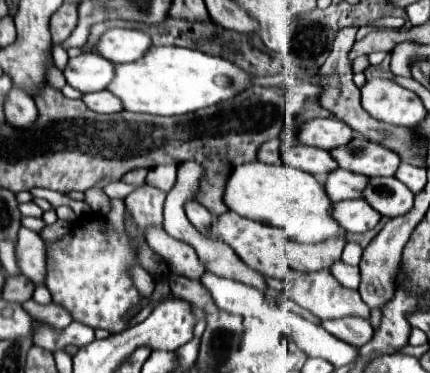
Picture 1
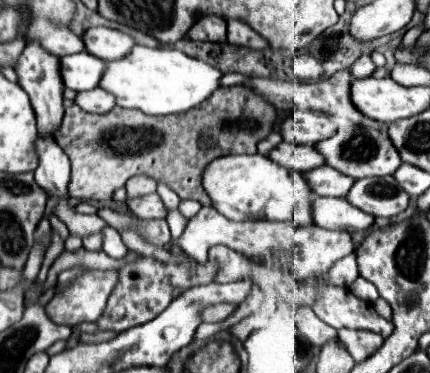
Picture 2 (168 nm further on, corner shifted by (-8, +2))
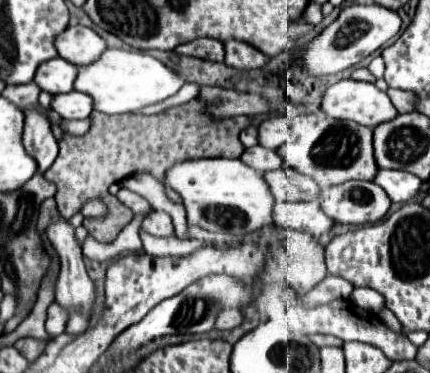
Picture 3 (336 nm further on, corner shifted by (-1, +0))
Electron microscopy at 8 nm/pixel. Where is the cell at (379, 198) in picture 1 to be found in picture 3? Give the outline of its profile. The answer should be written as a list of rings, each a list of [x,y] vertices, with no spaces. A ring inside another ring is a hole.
[[[361,180],[323,188],[319,204],[339,224],[375,224],[391,208],[391,200],[381,186]]]

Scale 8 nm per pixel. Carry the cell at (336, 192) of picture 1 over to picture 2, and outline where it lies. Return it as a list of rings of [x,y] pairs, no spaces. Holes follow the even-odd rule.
[[[330,166],[314,168],[314,170],[306,172],[304,178],[308,180],[308,184],[316,196],[340,196],[340,198],[344,198],[348,194],[348,188],[354,182],[352,178],[336,172]]]

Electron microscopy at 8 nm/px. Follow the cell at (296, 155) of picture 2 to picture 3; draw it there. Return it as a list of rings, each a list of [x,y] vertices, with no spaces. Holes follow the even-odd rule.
[[[253,146],[253,148],[247,148],[245,154],[241,156],[241,160],[249,166],[253,166],[255,170],[261,170],[261,172],[269,172],[269,170],[277,170],[277,168],[283,168],[283,158],[277,150],[271,150],[271,148],[265,148],[265,146]]]

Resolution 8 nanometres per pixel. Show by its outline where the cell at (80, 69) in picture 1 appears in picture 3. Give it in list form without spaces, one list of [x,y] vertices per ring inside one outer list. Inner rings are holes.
[[[53,58],[37,68],[35,84],[49,94],[65,94],[73,90],[77,74],[79,74],[79,66],[63,58]]]

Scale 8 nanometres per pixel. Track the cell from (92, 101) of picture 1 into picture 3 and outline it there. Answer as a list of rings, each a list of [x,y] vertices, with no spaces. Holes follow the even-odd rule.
[[[73,90],[67,94],[57,94],[51,106],[65,120],[83,120],[93,112],[93,98],[89,98],[89,94]]]

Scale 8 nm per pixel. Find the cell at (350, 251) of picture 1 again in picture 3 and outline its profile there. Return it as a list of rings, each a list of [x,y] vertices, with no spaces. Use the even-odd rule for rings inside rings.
[[[327,274],[307,294],[297,294],[297,300],[303,306],[319,306],[319,304],[327,304],[337,298],[349,298],[351,290],[353,290],[351,282],[347,282],[345,278],[339,278],[335,274]]]

